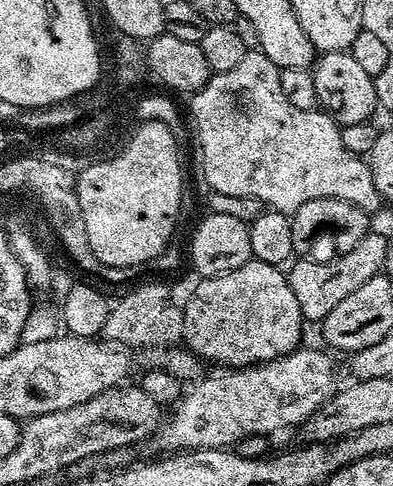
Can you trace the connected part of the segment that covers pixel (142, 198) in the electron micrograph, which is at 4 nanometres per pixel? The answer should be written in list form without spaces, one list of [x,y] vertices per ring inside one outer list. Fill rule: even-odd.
[[[152,123],[149,126],[145,126],[141,133],[136,133],[136,141],[132,146],[129,146],[129,150],[117,158],[116,162],[109,162],[103,166],[94,167],[93,170],[82,169],[80,173],[76,175],[77,179],[77,199],[75,201],[76,207],[81,208],[81,220],[80,225],[86,232],[87,240],[89,241],[91,252],[95,257],[103,263],[103,265],[114,266],[115,268],[129,270],[134,268],[133,266],[141,266],[144,264],[152,263],[154,258],[157,258],[160,253],[164,252],[166,246],[174,237],[173,229],[177,226],[177,217],[181,214],[181,197],[185,194],[185,179],[187,174],[180,171],[177,167],[177,150],[179,149],[179,138],[171,138],[169,131],[165,130],[164,126],[156,125]]]

